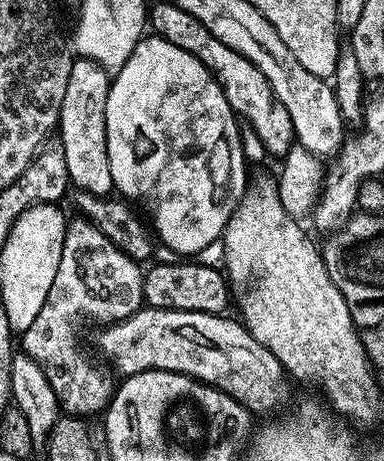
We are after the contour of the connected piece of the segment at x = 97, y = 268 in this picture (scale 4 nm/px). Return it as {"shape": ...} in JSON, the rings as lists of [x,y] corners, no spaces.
{"shape":[[[79,219],[68,224],[54,286],[50,286],[48,300],[42,310],[38,310],[38,318],[34,318],[30,330],[22,333],[22,350],[42,366],[42,374],[46,374],[50,386],[54,386],[54,394],[65,413],[100,414],[107,409],[114,388],[94,369],[88,368],[86,361],[80,360],[80,352],[72,341],[72,319],[97,316],[103,322],[115,322],[132,316],[144,304],[144,278],[137,261],[118,250],[91,221]]]}

